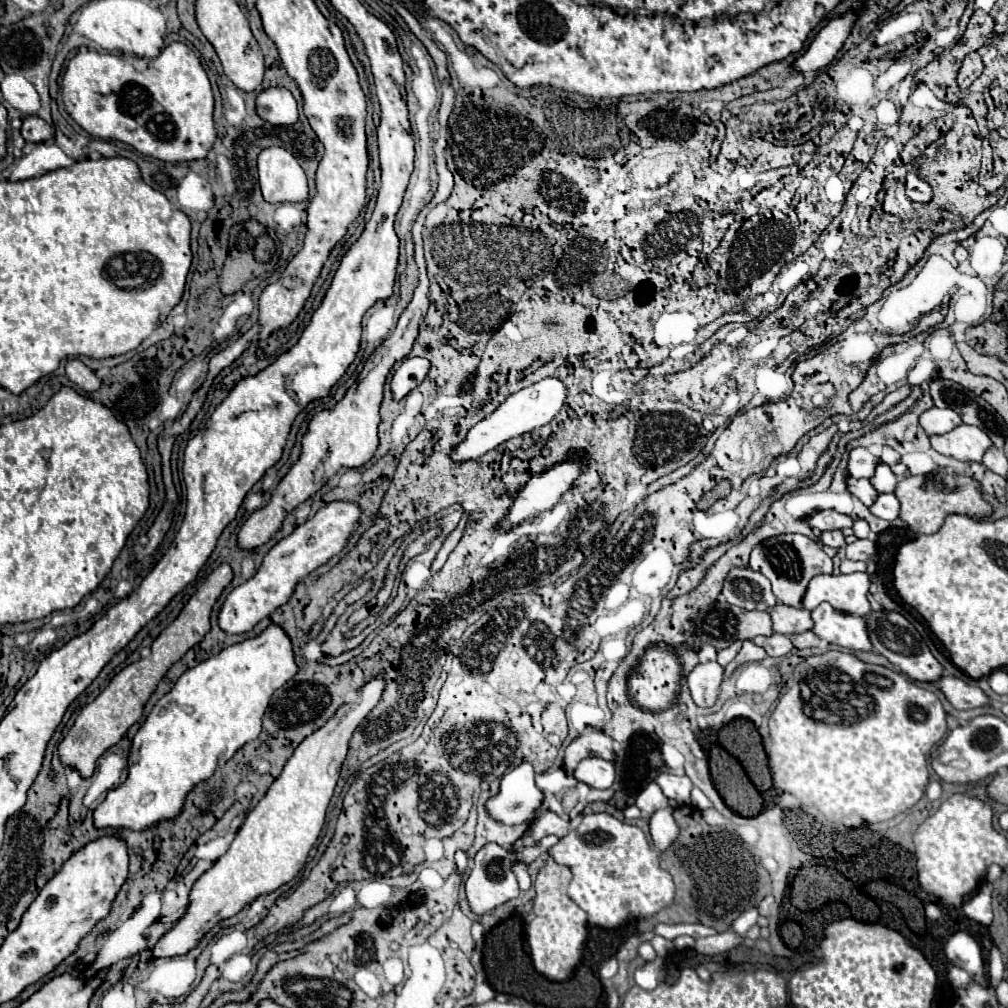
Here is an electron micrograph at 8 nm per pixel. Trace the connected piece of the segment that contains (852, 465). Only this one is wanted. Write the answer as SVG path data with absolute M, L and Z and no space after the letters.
M852 449L850 451L850 459L848 459L848 471L854 479L872 479L876 467L882 463L880 457L872 455L868 449Z

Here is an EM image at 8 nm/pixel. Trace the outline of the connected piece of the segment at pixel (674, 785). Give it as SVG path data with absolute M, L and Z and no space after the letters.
M660 773L658 779L656 779L656 783L660 785L662 793L668 799L676 801L676 805L690 805L692 781L686 775L678 777L678 775L672 775L672 773Z

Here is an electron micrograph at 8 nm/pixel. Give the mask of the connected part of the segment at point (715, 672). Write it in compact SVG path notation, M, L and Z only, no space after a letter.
M700 663L688 675L688 689L698 707L712 707L720 693L720 683L724 679L724 669L716 663Z

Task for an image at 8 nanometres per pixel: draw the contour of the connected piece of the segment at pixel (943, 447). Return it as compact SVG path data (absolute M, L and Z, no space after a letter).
M958 425L954 431L946 435L930 437L930 443L938 453L946 457L954 457L958 461L976 461L976 463L982 463L986 449L994 445L982 429L970 425Z

